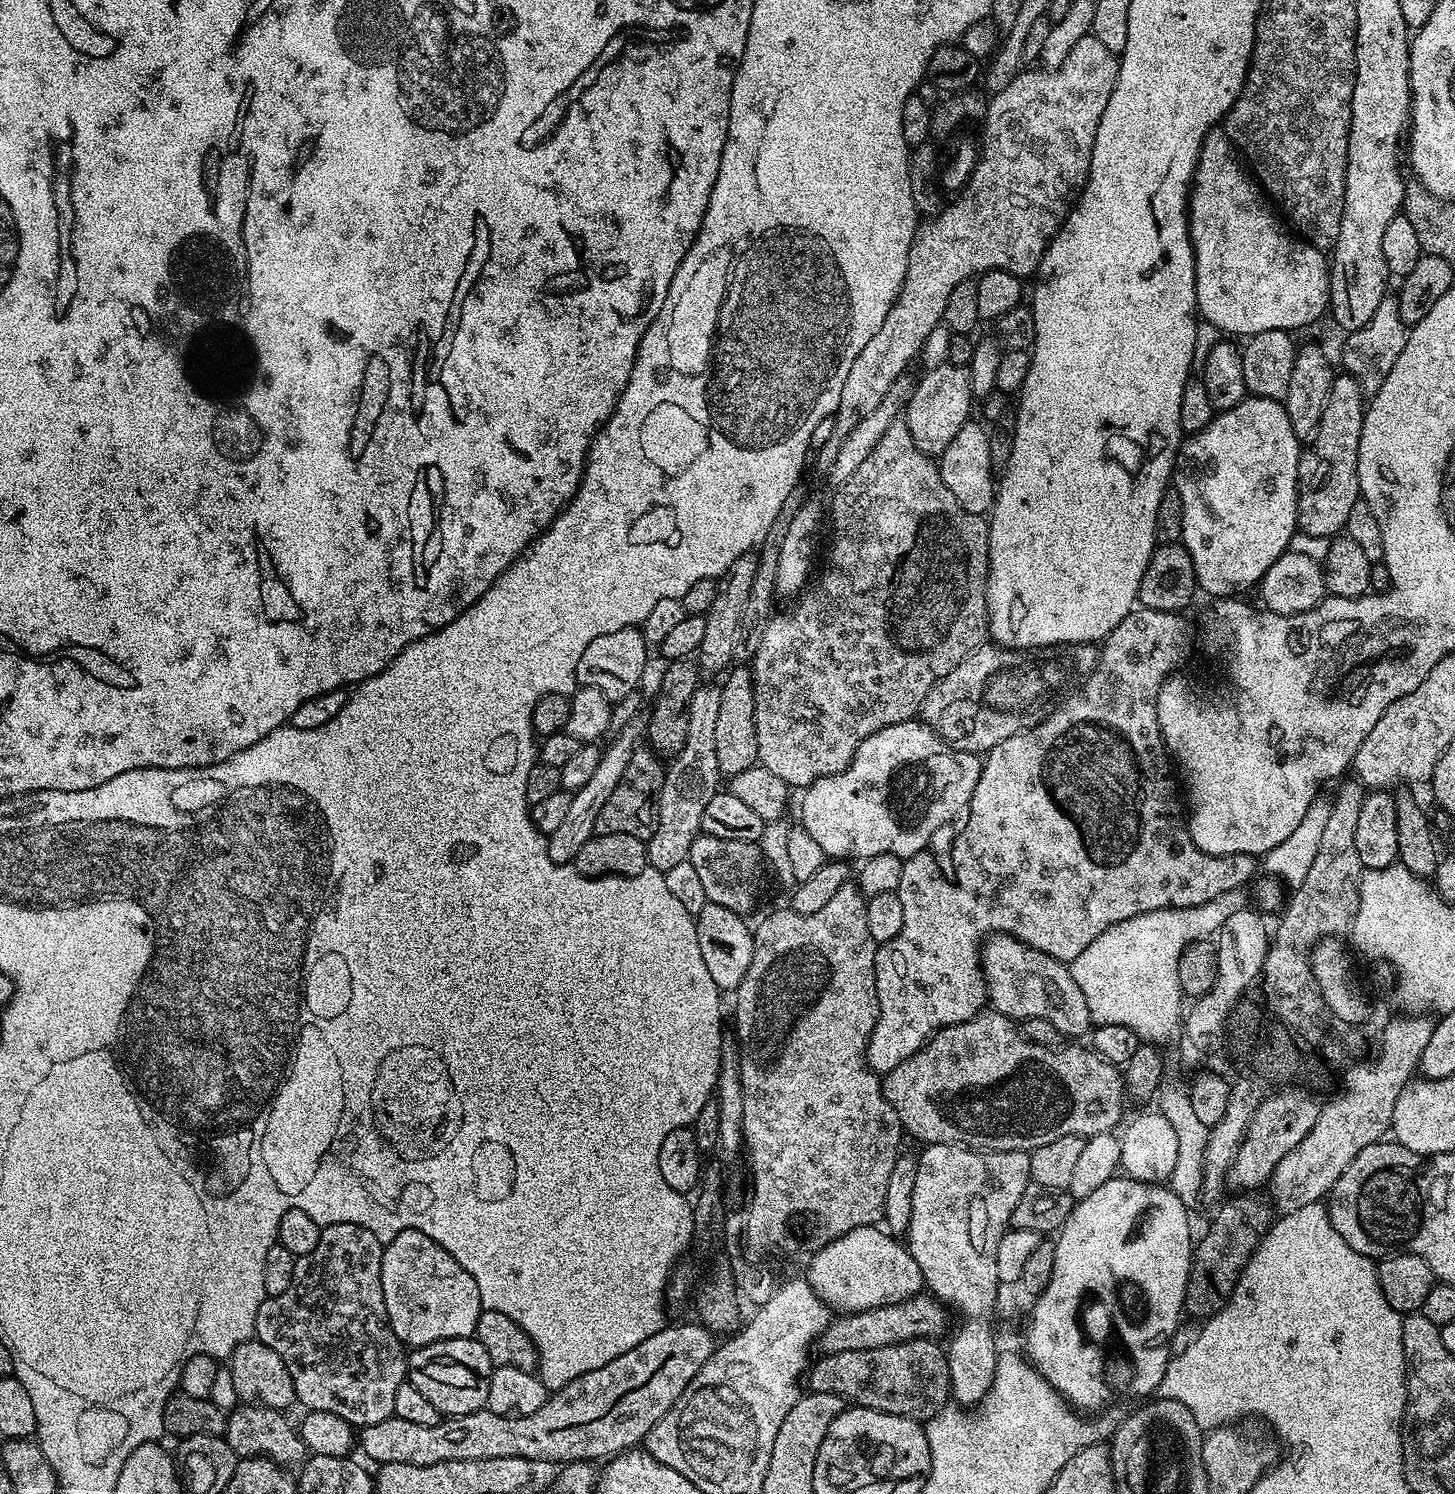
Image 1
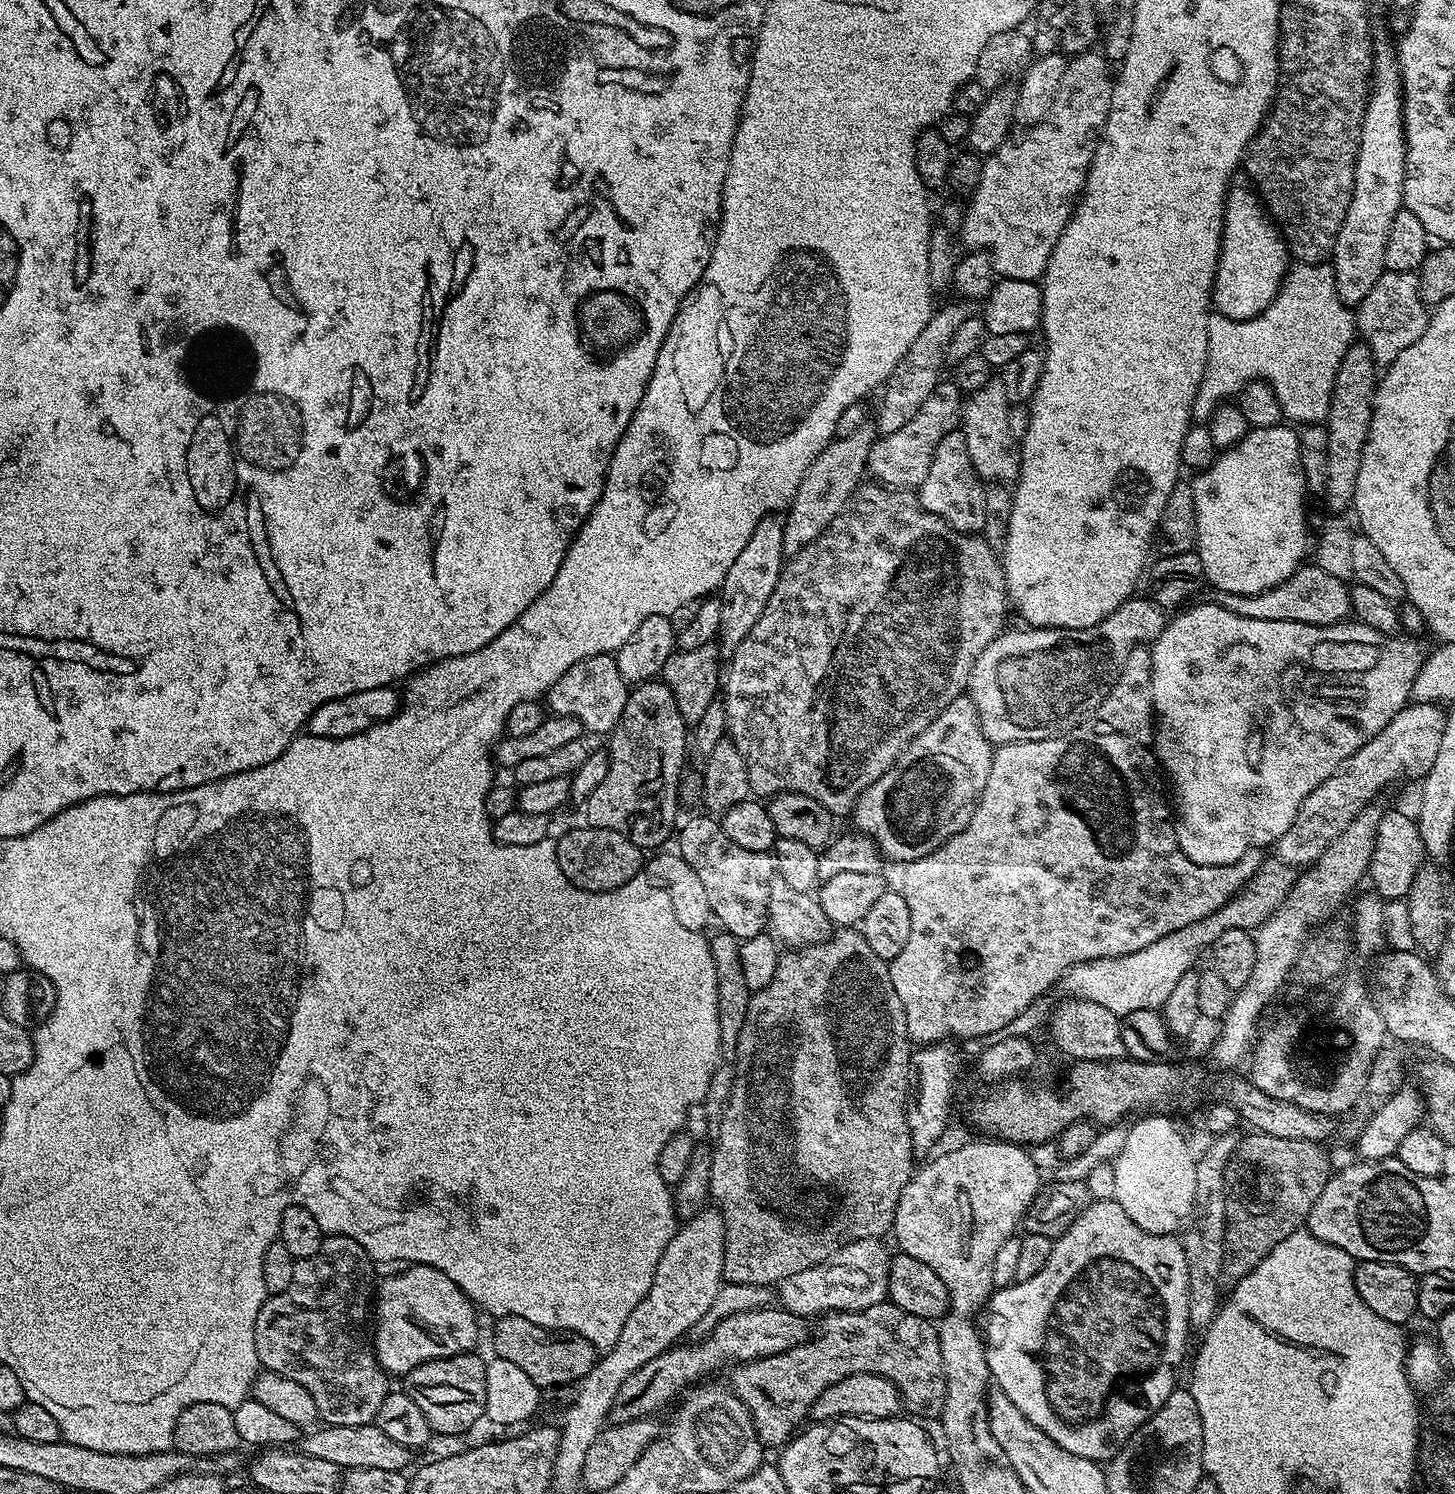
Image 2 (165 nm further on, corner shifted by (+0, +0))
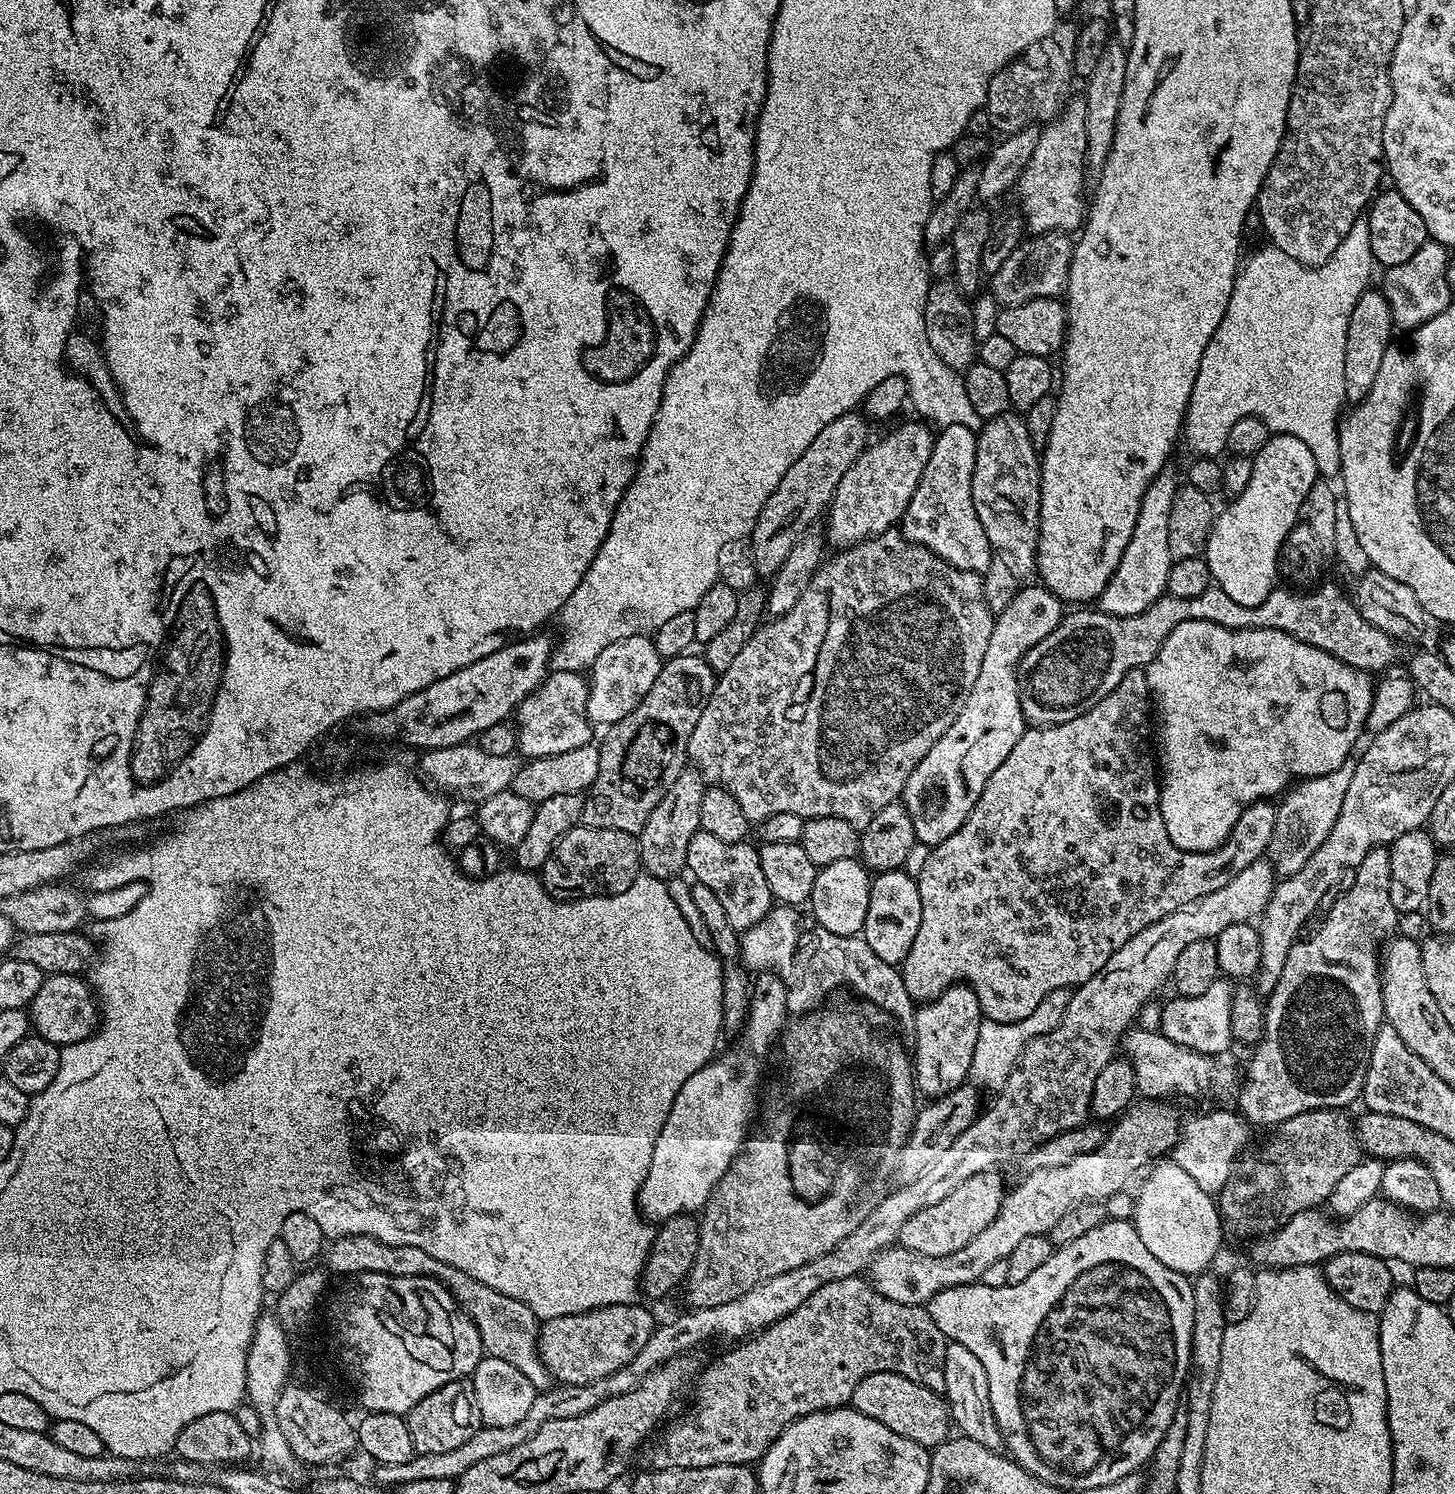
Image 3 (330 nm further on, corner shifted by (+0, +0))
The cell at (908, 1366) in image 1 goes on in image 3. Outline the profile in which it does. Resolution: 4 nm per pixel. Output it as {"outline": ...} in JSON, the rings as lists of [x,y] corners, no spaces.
{"outline":[[[863,1275],[826,1282],[826,1286],[814,1290],[798,1310],[774,1322],[755,1338],[729,1347],[732,1349],[722,1353],[713,1364],[705,1368],[703,1365],[694,1381],[696,1405],[685,1416],[677,1415],[667,1425],[669,1428],[665,1430],[661,1444],[649,1443],[643,1449],[642,1460],[644,1456],[649,1469],[755,1465],[798,1418],[845,1407],[851,1401],[854,1386],[870,1374],[902,1374],[902,1378],[910,1378],[910,1382],[918,1382],[918,1386],[926,1390],[943,1393],[946,1386],[945,1343],[942,1330],[934,1326],[934,1318],[930,1318],[927,1307],[890,1302],[890,1298],[878,1294],[872,1281]]]}

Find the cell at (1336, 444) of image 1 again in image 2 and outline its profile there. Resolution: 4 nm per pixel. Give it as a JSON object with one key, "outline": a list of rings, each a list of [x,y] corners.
{"outline":[[[1354,342],[1342,358],[1342,366],[1334,378],[1334,390],[1326,427],[1329,434],[1329,477],[1322,493],[1328,512],[1340,514],[1352,508],[1354,486],[1358,482],[1358,466],[1362,466],[1362,450],[1372,421],[1372,400],[1376,396],[1378,365],[1372,351],[1363,342]]]}

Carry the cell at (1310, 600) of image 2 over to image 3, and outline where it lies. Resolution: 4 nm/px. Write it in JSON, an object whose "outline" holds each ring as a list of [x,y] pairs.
{"outline":[[[1326,583],[1315,590],[1301,591],[1301,596],[1295,596],[1291,587],[1277,586],[1258,606],[1238,606],[1223,590],[1213,586],[1202,590],[1198,598],[1189,600],[1165,594],[1154,606],[1133,616],[1111,616],[1099,610],[1069,611],[1060,624],[1020,660],[1020,706],[1025,721],[1032,726],[1061,724],[1086,714],[1086,710],[1098,706],[1130,670],[1147,669],[1178,622],[1191,620],[1218,622],[1218,626],[1227,628],[1282,630],[1310,646],[1318,646],[1318,650],[1326,650],[1358,670],[1369,674],[1387,673],[1387,668],[1396,660],[1397,641],[1378,630],[1378,626],[1370,626],[1349,593],[1347,596]]]}

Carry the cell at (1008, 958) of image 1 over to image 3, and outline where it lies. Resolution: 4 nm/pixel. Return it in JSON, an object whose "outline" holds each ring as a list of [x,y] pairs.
{"outline":[[[1132,1026],[1122,1037],[1123,1055],[1132,1064],[1136,1091],[1144,1098],[1172,1098],[1175,1092],[1184,1096],[1214,1096],[1228,1092],[1235,1082],[1236,1076],[1226,1068],[1217,1057],[1207,1056],[1194,1050],[1186,1050],[1186,1046],[1178,1046],[1158,1030],[1151,1032],[1139,1026]]]}

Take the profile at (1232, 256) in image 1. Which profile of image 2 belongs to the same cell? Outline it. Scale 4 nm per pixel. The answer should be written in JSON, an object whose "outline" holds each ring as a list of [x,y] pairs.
{"outline":[[[1233,183],[1224,207],[1222,246],[1212,287],[1212,308],[1231,320],[1249,320],[1274,302],[1290,267],[1290,253],[1280,229],[1251,183]]]}

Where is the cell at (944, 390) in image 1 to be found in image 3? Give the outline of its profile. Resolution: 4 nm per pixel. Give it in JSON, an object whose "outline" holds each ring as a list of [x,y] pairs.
{"outline":[[[911,419],[905,424],[898,425],[893,432],[886,433],[877,444],[869,443],[854,462],[854,466],[846,470],[842,482],[838,482],[838,490],[834,490],[834,498],[826,513],[826,540],[831,547],[833,544],[833,549],[839,550],[861,544],[863,540],[870,540],[889,531],[903,521],[906,506],[910,506],[910,498],[914,498],[914,490],[918,490],[918,478],[922,478],[922,470],[926,470],[926,461],[930,459],[930,450],[934,450],[936,441],[936,432],[923,419]]]}

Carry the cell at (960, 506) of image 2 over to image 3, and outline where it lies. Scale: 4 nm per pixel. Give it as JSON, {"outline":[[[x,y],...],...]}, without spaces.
{"outline":[[[946,426],[936,432],[934,450],[926,461],[926,470],[918,478],[918,490],[910,498],[902,521],[904,537],[950,562],[958,570],[983,573],[990,566],[994,549],[978,522],[974,510],[974,454],[976,433],[966,426]]]}

